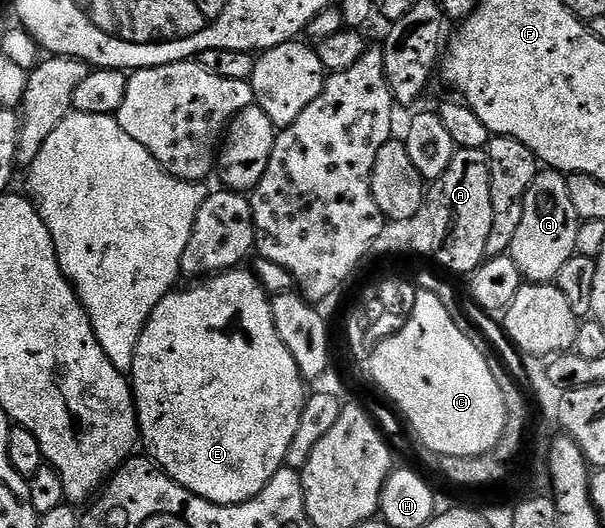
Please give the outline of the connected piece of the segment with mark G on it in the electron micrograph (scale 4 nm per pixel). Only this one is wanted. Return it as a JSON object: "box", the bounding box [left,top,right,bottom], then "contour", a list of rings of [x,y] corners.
{"box":[508,169,579,283],"contour":[[[553,169],[539,170],[538,175],[528,185],[528,193],[524,197],[524,217],[520,217],[520,229],[516,229],[516,237],[512,237],[512,245],[508,254],[520,269],[523,280],[527,283],[554,283],[560,269],[576,253],[576,233],[579,217],[572,206],[572,197],[568,197],[567,176]]]}

